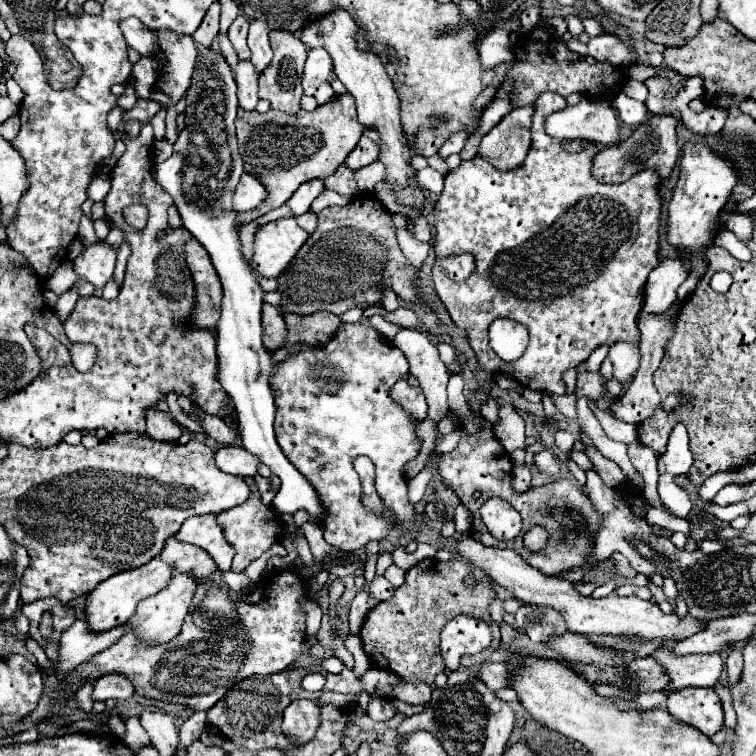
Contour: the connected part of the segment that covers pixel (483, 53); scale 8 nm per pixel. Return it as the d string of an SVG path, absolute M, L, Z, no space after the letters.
M495 27L491 31L487 31L481 39L479 39L479 57L481 57L481 67L493 69L495 65L513 59L513 47L509 43L509 35L507 31L503 31L503 27Z

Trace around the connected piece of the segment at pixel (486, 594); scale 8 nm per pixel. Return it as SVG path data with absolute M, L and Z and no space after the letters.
M423 559L421 563L411 567L407 571L405 583L395 589L395 595L389 601L383 601L377 607L373 607L361 627L363 649L371 665L387 669L407 683L423 681L433 685L433 679L441 671L446 670L439 651L439 633L445 627L445 623L457 615L471 615L491 625L493 641L489 649L485 649L479 655L465 655L461 659L465 667L485 663L501 641L499 625L493 623L489 617L489 603L495 599L495 589L491 587L489 581L479 581L473 589L467 589L463 585L463 579L467 575L471 573L465 561L441 563L437 559Z

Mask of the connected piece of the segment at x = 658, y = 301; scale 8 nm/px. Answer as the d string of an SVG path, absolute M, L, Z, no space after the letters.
M663 257L661 263L649 273L643 293L643 313L661 315L677 299L677 287L687 279L687 271L681 259Z

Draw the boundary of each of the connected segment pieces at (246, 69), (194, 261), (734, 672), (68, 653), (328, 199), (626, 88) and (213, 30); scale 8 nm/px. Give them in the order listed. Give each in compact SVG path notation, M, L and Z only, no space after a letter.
M241 61L235 67L235 81L237 81L237 97L239 107L245 111L253 111L259 97L257 97L257 79L259 73L251 65L251 61Z
M189 239L185 243L185 261L187 261L187 267L189 267L193 283L195 283L195 311L193 311L193 317L189 317L193 321L193 325L185 325L185 329L215 327L217 321L219 321L219 313L221 313L221 295L223 295L223 291L221 291L219 277L213 269L213 263L209 259L209 253L205 251L205 247L201 247L199 241Z
M733 647L725 665L727 665L727 681L729 681L729 685L735 685L739 681L739 677L741 677L741 669L743 669L741 649Z
M83 619L75 621L69 629L65 629L65 633L59 639L59 661L55 669L57 671L75 669L95 653L113 645L113 641L117 641L121 635L125 635L123 625L105 633L91 633Z
M323 191L323 193L315 199L315 203L311 205L311 211L313 211L313 213L319 213L321 209L325 209L325 207L329 207L329 205L347 205L347 203L349 203L349 199L341 197L339 193L335 193L335 191Z
M632 78L628 79L623 86L623 92L636 100L645 102L648 96L648 90L644 83L634 80Z
M217 1L209 7L207 15L203 17L203 23L193 33L195 43L199 43L201 47L209 47L211 41L215 39L215 35L219 33L219 11L221 11L221 5Z

